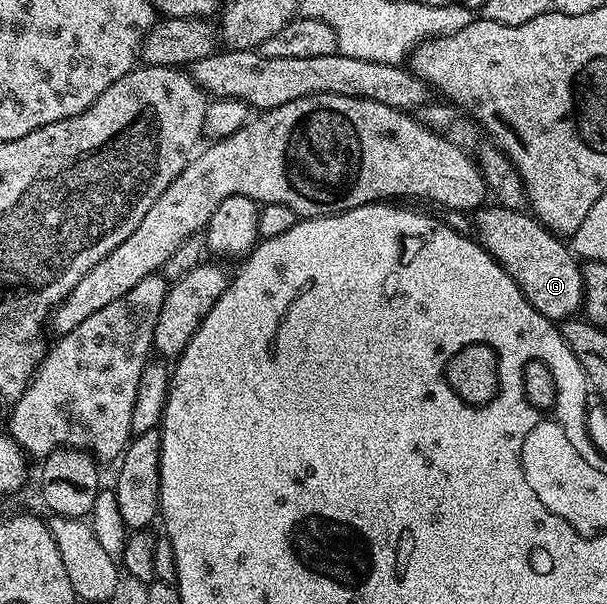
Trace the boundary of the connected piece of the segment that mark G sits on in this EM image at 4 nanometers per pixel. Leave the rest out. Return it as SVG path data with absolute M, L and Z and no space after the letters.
M491 203L480 208L474 214L473 220L477 226L477 240L483 246L483 250L489 255L493 255L495 262L511 276L513 283L517 283L517 287L521 287L525 299L529 299L529 303L533 303L533 307L537 307L537 311L541 311L541 315L545 315L545 319L562 323L574 318L582 310L583 271L580 262L570 248L550 229L539 224L530 212L505 209L498 203Z

